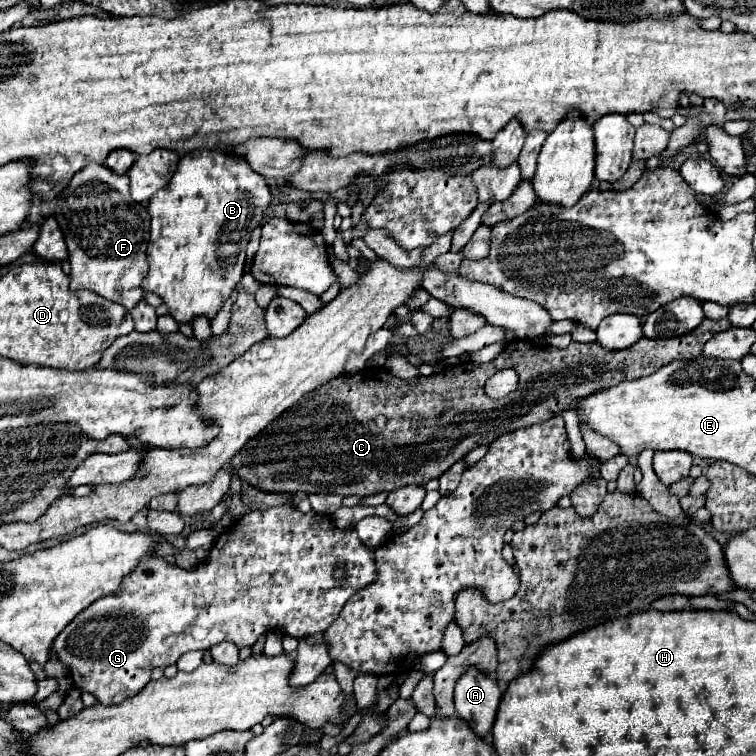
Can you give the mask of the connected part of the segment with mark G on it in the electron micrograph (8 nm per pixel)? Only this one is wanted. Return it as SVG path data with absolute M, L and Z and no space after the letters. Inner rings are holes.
M291 505L251 511L219 535L207 561L195 571L185 571L163 557L145 559L123 579L117 593L101 597L81 611L55 637L49 655L71 671L77 689L95 695L103 705L117 705L149 683L151 669L175 665L187 651L205 651L221 641L233 641L239 649L249 647L259 635L277 627L297 639L325 631L337 619L345 601L361 587L373 583L375 573L373 551L357 539L353 529L337 529L331 517L317 511L299 513ZM343 559L347 559L345 577L337 579L335 569Z

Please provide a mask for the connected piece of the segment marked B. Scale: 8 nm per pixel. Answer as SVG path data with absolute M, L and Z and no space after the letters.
M217 149L185 153L171 181L149 199L149 273L143 289L161 295L179 323L191 323L199 315L213 319L243 275L247 243L269 205L267 179L255 175L245 159Z

